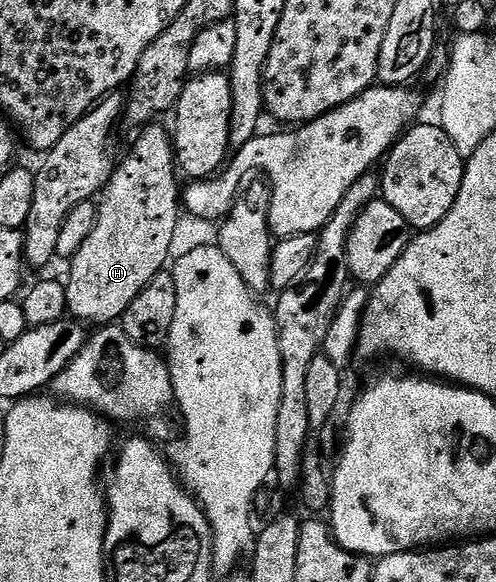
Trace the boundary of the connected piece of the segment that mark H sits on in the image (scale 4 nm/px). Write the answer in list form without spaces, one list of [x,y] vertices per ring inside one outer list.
[[[157,124],[144,127],[138,134],[141,135],[126,154],[124,151],[99,195],[97,223],[91,228],[91,236],[83,240],[83,248],[68,263],[68,313],[81,324],[94,322],[94,327],[100,328],[116,323],[127,312],[131,300],[170,261],[169,249],[177,234],[177,210],[179,214],[175,151],[170,135]]]

